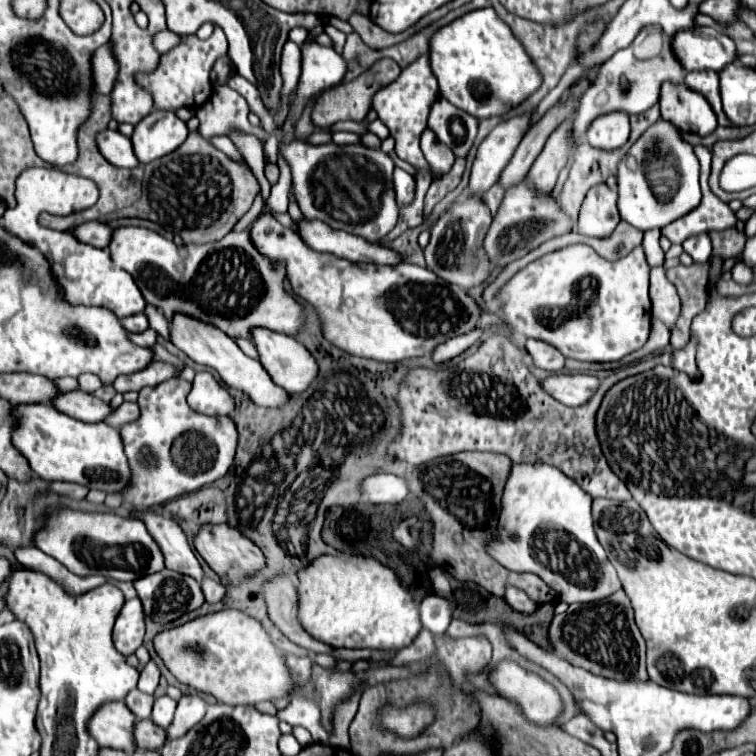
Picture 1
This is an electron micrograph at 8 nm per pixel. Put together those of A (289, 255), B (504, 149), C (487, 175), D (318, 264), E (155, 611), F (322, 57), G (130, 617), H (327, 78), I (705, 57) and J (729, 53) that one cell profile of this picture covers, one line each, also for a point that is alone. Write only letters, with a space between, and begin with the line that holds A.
A D
B C
E
F H
G
I J

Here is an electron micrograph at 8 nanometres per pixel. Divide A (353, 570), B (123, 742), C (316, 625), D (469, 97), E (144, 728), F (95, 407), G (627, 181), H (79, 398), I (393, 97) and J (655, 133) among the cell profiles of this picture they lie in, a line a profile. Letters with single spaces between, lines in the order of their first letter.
A C
B
D
E
F H
G J
I

